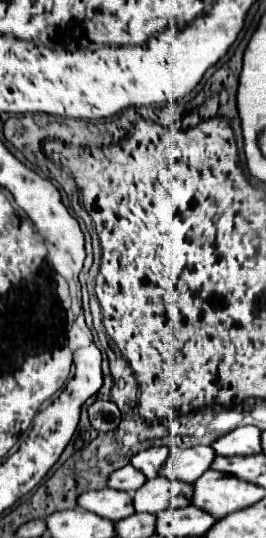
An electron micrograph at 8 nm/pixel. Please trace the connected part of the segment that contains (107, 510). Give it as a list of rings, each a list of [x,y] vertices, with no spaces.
[[[104,488],[104,490],[94,490],[88,494],[82,494],[78,498],[78,506],[118,522],[120,518],[132,516],[136,510],[132,506],[132,496],[120,490],[112,490],[112,488]]]

